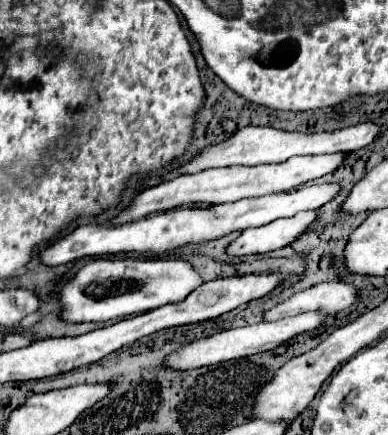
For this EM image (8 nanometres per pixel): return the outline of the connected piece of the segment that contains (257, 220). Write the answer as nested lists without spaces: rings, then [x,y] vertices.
[[[320,183],[302,187],[292,193],[278,193],[268,197],[254,197],[254,199],[240,199],[228,205],[214,205],[210,209],[174,209],[158,215],[144,217],[136,223],[104,227],[104,225],[78,225],[70,233],[58,237],[56,241],[48,243],[40,249],[40,263],[46,267],[56,267],[62,263],[70,263],[82,257],[104,257],[104,255],[120,255],[120,253],[150,253],[150,255],[164,255],[184,243],[208,241],[228,235],[232,231],[244,231],[248,227],[262,227],[280,217],[292,217],[300,211],[318,209],[328,201],[334,201],[340,193],[340,183]]]

